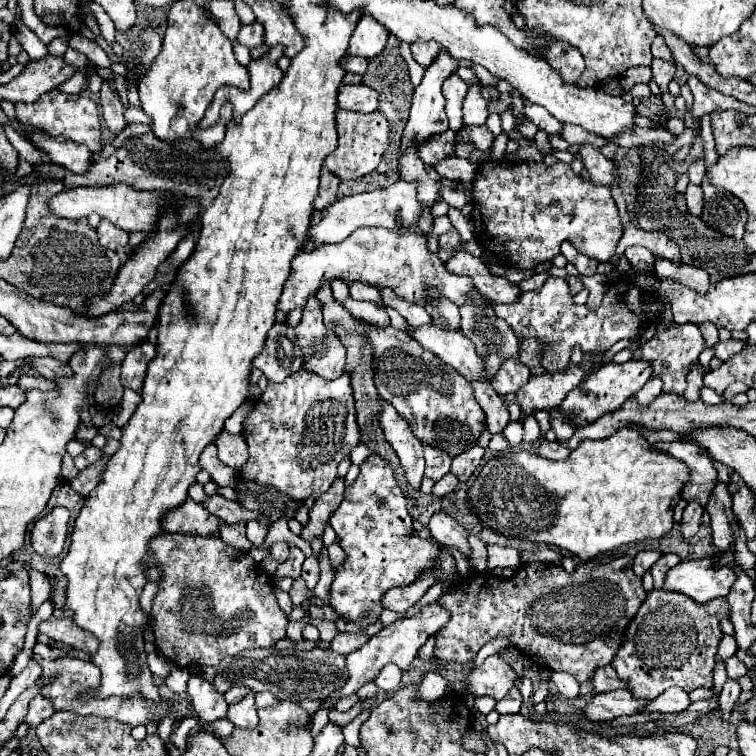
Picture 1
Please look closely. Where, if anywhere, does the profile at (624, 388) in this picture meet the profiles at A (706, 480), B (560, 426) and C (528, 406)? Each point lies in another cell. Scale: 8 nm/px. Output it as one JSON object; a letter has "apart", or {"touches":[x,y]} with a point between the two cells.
{"A":"apart","B":{"touches":[565,417]},"C":{"touches":[569,391]}}

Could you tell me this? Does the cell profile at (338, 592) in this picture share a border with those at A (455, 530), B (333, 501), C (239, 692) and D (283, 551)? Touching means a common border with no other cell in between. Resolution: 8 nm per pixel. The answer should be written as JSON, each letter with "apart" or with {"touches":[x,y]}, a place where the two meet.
{"A":{"touches":[436,540]},"B":{"touches":[337,507]},"C":"apart","D":"apart"}

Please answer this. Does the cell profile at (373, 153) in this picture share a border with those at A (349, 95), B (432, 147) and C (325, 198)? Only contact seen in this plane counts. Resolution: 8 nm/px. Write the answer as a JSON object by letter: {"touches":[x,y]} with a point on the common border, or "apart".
{"A":{"touches":[357,111]},"B":"apart","C":{"touches":[331,173]}}

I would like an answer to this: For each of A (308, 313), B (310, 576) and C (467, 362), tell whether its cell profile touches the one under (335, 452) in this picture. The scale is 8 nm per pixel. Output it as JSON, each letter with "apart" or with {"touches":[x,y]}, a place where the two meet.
{"A":{"touches":[322,376]},"B":"apart","C":"apart"}

